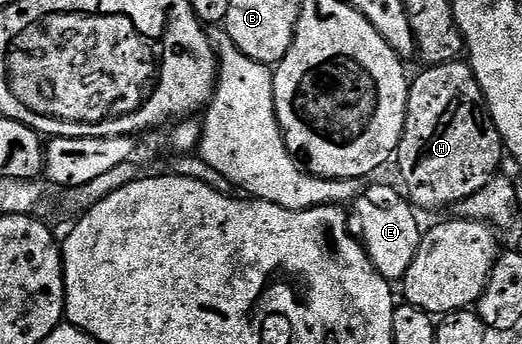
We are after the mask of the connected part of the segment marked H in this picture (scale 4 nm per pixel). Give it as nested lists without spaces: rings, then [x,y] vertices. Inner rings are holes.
[[[456,60],[440,66],[427,66],[416,78],[414,75],[407,92],[407,119],[397,151],[399,174],[407,185],[405,194],[412,207],[420,211],[458,207],[469,196],[481,192],[481,188],[485,188],[485,184],[489,184],[489,180],[500,173],[499,165],[503,158],[505,162],[503,138],[491,119],[491,111],[483,98],[483,89],[477,84],[475,73],[466,61]]]

